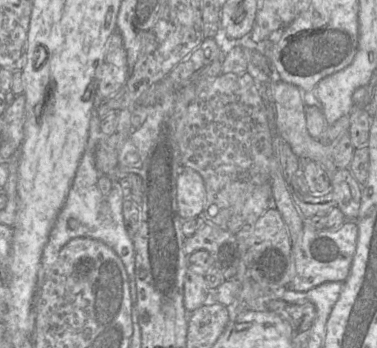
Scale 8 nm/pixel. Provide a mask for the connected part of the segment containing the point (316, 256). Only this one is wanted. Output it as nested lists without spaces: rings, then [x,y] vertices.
[[[304,219],[302,240],[292,246],[292,255],[296,267],[296,275],[287,288],[295,291],[308,291],[325,282],[347,279],[355,255],[358,238],[358,226],[355,220],[346,220],[336,231],[327,228],[317,230]]]

